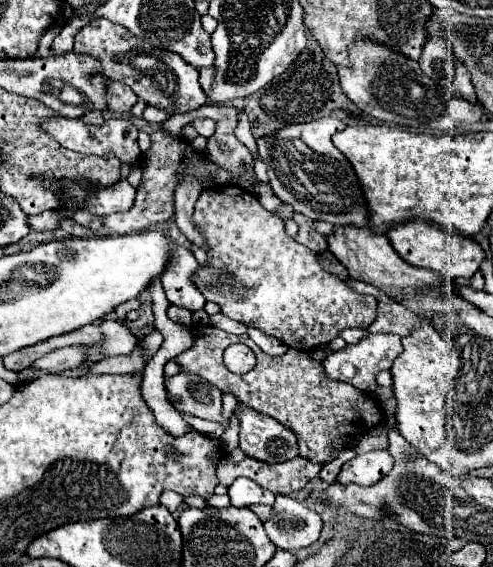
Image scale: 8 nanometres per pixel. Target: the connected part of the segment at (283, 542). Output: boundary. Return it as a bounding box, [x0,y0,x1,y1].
[263,495,321,551]

